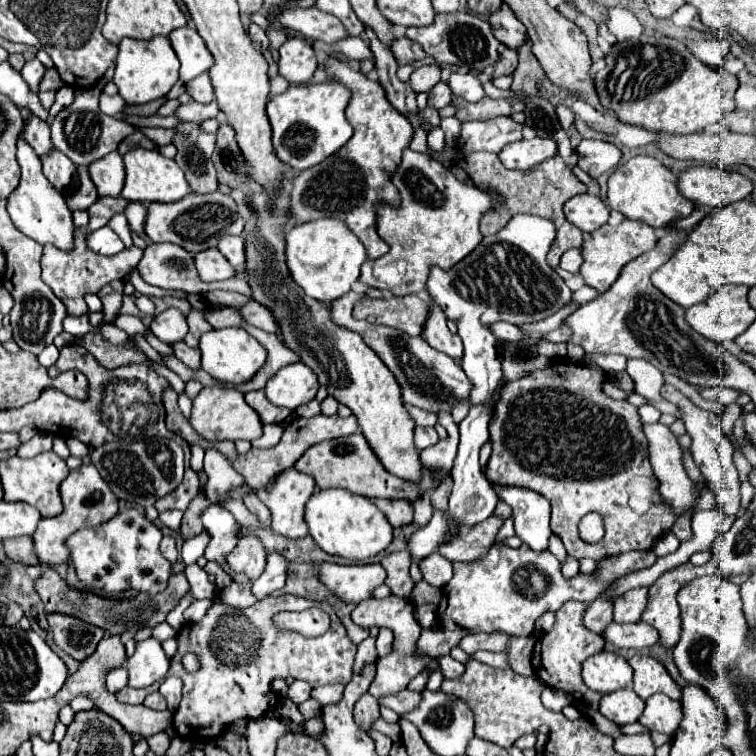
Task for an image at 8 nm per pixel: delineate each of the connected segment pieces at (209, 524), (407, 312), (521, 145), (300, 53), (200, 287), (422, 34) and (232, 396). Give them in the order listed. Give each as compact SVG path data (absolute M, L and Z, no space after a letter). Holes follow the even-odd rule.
M208 506L200 512L200 520L210 534L210 542L206 546L206 560L222 560L236 546L240 532L236 532L236 520L228 510Z
M398 296L388 300L366 298L354 306L352 314L356 320L398 328L408 336L420 336L428 310L428 302L418 296Z
M534 138L512 142L498 156L500 162L510 170L528 170L548 158L554 158L556 154L558 144L554 138Z
M288 38L280 48L278 72L288 84L306 84L318 68L312 46L300 38Z
M148 244L138 264L138 272L144 282L168 290L184 290L186 294L202 294L210 290L210 284L202 282L192 256L176 244ZM156 268L156 284L154 284Z
M466 10L452 12L452 14L436 14L436 20L430 26L408 28L406 36L418 42L424 48L424 52L440 64L454 64L460 68L482 72L486 66L498 60L500 42L494 38L490 24L478 16L472 16Z
M222 386L202 388L200 394L194 398L190 424L206 440L232 440L234 442L234 440L254 440L262 436L260 416L246 404L244 394L234 388L222 388Z

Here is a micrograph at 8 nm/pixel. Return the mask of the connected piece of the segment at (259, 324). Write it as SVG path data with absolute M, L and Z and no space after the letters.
M250 300L250 302L242 308L242 316L244 316L252 326L256 326L256 328L260 328L260 330L264 330L264 332L278 332L278 322L274 320L274 314L272 314L266 306L258 304L256 300Z

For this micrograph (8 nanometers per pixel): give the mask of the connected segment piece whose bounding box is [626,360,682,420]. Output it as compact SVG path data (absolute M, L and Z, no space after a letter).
M628 360L626 372L632 376L632 380L636 384L634 392L648 398L652 402L652 406L656 406L660 412L672 414L672 416L676 416L676 420L682 420L682 412L678 412L678 408L674 408L668 400L660 398L660 388L664 384L664 378L658 368L654 368L646 360Z

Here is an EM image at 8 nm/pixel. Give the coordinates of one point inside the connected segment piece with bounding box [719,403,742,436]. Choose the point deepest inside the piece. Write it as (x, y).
(732, 412)

